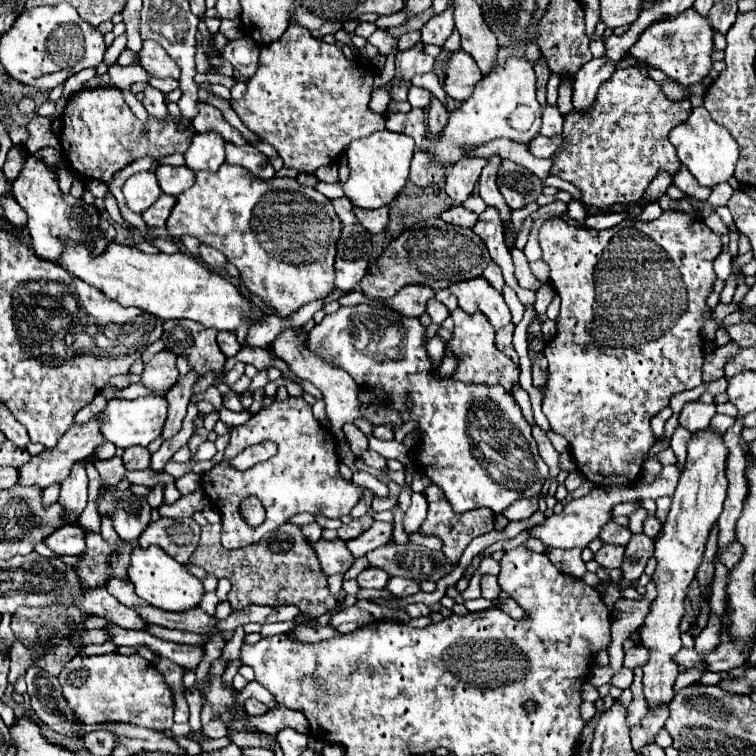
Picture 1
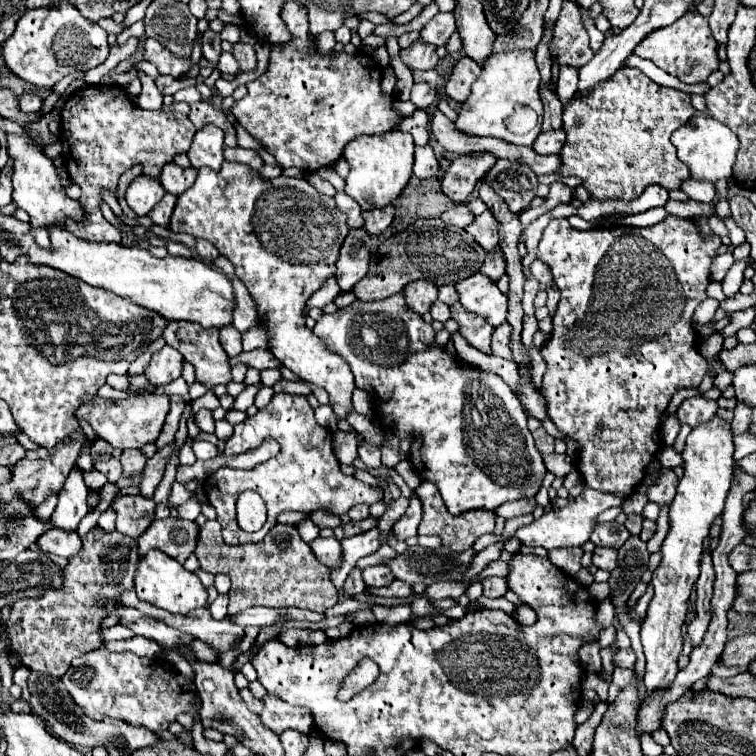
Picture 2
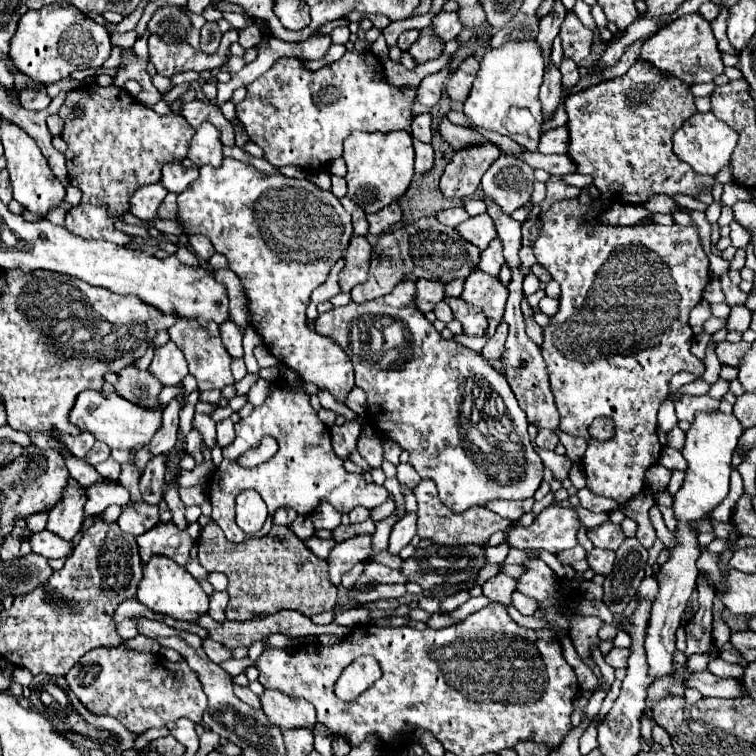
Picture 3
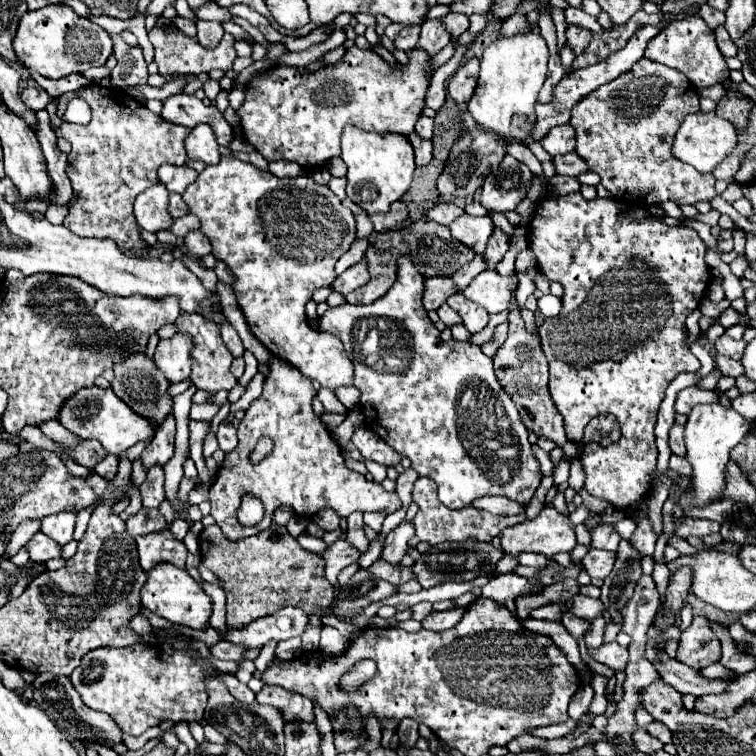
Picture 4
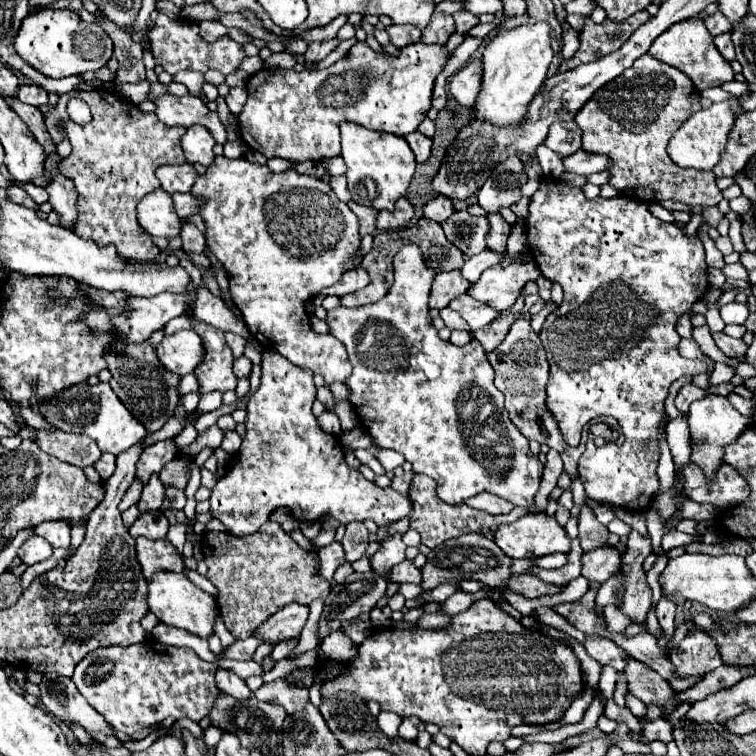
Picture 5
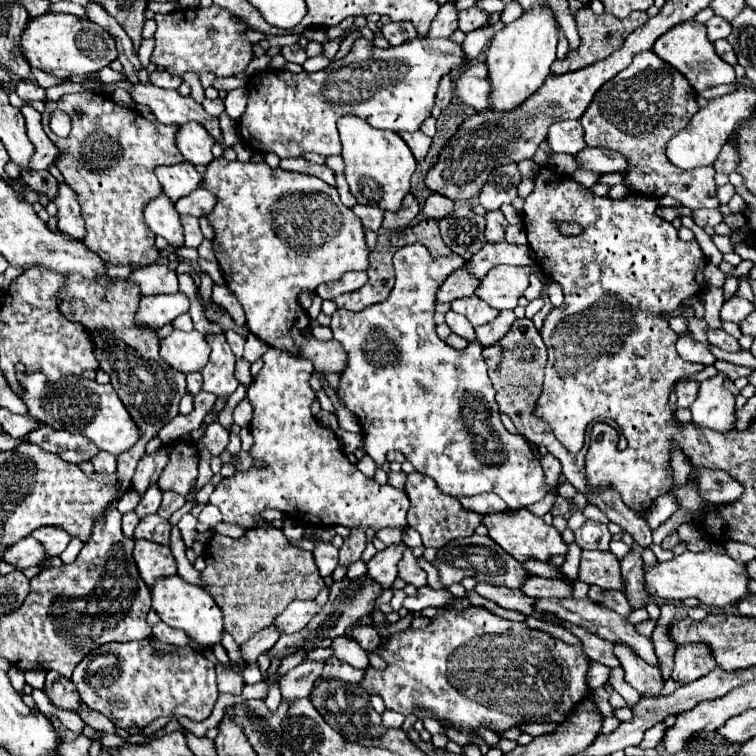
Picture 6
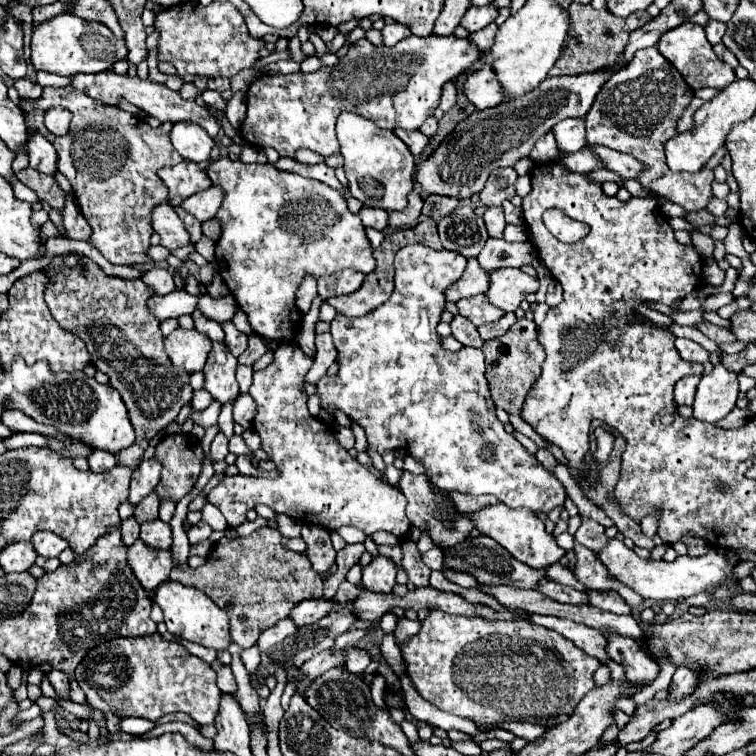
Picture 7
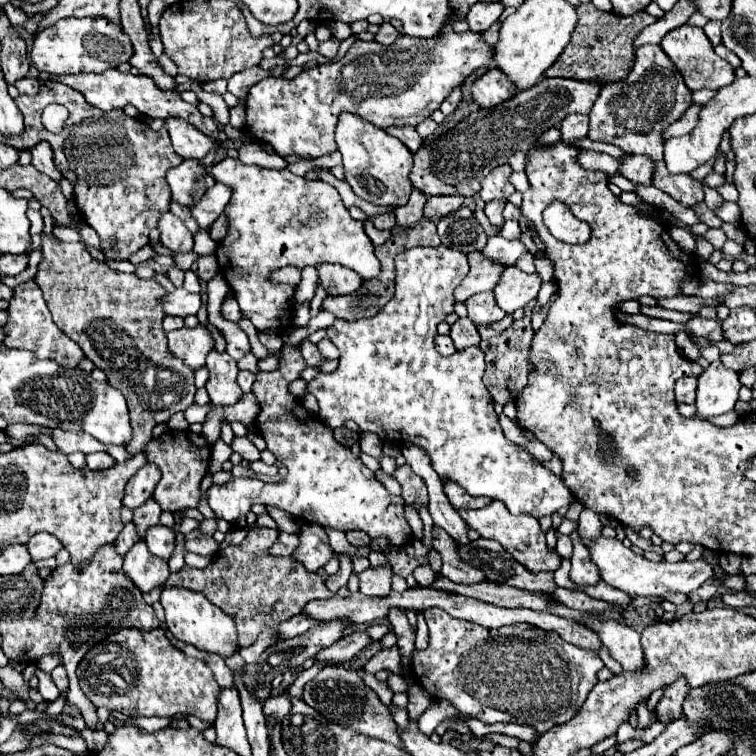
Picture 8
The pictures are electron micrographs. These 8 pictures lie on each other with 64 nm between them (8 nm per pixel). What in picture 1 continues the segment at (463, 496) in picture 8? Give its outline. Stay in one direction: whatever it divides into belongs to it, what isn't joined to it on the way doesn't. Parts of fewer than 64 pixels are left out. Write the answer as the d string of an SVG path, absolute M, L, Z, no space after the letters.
M538 496L526 498L526 500L516 500L516 504L512 504L510 508L504 510L504 516L506 516L508 520L526 520L526 518L530 518L536 510L538 510Z

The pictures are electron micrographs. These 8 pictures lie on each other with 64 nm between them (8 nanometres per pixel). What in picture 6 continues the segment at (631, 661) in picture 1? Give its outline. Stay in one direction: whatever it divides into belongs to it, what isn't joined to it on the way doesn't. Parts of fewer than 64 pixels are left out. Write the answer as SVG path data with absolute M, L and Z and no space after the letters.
M564 622L564 626L566 626L572 634L576 634L576 636L580 638L582 648L584 648L584 654L586 654L588 658L592 658L592 660L596 660L596 662L600 662L600 664L604 664L604 666L608 666L608 668L620 666L620 660L614 656L614 644L602 640L602 638L596 636L596 634L586 632L584 628L578 628L578 626L566 624L566 622Z

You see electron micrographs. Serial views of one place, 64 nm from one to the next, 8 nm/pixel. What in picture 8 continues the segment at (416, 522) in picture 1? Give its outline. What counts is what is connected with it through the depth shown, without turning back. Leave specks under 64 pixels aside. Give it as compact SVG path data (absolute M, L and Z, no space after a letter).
M376 566L366 568L358 574L360 578L360 592L364 596L388 596L392 584L392 568L390 566Z

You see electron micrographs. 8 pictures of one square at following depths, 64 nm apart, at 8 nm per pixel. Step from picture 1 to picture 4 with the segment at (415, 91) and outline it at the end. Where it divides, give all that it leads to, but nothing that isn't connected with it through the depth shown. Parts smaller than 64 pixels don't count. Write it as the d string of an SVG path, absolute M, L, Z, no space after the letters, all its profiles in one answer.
M460 46L456 48L454 56L450 58L450 62L446 62L444 66L440 66L432 76L430 76L430 84L428 84L428 92L426 92L426 106L432 110L438 110L444 104L446 98L446 80L456 72L456 68L460 66L460 60L464 56L468 46Z

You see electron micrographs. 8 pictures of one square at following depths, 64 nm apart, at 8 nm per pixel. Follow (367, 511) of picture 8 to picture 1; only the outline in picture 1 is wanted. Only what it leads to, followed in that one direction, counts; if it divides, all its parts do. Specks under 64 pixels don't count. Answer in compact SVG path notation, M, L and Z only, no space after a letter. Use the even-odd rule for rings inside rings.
M302 396L289 397L282 402L274 400L271 405L254 414L246 424L234 426L222 462L202 476L202 486L208 498L218 506L222 514L222 546L226 550L246 548L302 512L310 512L314 516L322 514L326 518L342 518L344 514L350 514L350 510L362 496L362 488L354 486L352 482L346 482L338 474L336 440L312 416L312 408L304 402ZM264 440L272 440L278 446L278 454L272 456L268 462L260 462L244 472L236 470L230 464L230 460L238 456L246 446ZM250 496L262 498L266 520L260 526L250 526L240 512L242 500Z

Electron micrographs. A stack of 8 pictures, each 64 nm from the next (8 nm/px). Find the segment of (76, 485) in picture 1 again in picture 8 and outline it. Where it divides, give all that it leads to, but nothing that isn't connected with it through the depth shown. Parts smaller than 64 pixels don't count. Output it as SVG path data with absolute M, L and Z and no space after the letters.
M48 532L34 534L34 536L28 540L26 546L28 546L28 550L30 550L32 560L52 558L52 556L56 556L56 554L62 550L62 542L60 542L56 536L50 536Z

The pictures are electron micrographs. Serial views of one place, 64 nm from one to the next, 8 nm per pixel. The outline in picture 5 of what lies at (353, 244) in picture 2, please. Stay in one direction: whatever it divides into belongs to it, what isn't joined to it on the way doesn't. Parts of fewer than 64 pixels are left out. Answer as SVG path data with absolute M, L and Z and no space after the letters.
M358 266L358 268L352 268L352 270L346 270L342 274L342 278L338 280L338 284L322 290L322 294L334 294L334 296L344 296L344 294L350 294L350 292L358 292L360 288L364 288L366 284L370 282L370 276L368 272Z

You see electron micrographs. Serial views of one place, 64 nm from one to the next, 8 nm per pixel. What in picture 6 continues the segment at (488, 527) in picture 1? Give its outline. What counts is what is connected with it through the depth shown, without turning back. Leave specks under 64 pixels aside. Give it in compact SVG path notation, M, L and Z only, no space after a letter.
M420 472L408 474L406 480L406 494L412 502L410 510L408 510L408 526L418 530L422 536L424 546L430 548L440 548L444 544L448 544L454 538L464 538L474 534L474 530L482 524L484 514L478 512L470 512L466 508L462 508L462 504L456 498L450 498L446 494L442 494L438 490L438 486L434 484L434 480L430 480L430 476L424 476Z

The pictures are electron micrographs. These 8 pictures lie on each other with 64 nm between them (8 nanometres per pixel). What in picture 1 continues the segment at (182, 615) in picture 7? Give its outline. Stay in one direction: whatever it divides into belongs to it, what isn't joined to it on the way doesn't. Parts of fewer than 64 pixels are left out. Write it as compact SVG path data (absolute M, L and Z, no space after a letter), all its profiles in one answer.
M134 546L134 552L130 554L130 568L128 568L128 578L132 580L132 584L136 586L136 594L160 608L160 610L168 610L168 612L184 612L190 608L196 608L204 596L204 586L198 578L194 578L186 566L178 564L174 558L166 556L166 552L162 552L162 548L140 548Z

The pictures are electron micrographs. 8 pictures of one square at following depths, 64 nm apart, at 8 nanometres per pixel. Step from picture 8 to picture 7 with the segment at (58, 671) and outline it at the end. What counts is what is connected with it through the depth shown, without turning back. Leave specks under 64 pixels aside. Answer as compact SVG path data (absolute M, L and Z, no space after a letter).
M54 668L54 670L48 672L48 680L50 680L50 684L54 686L58 700L60 700L60 702L68 702L68 700L70 700L70 680L68 680L68 676L66 676L64 672L58 672L58 670Z

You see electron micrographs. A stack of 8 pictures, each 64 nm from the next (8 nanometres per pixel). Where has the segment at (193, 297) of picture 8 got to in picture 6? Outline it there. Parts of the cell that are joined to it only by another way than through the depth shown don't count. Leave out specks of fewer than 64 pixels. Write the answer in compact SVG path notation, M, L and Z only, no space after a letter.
M160 294L160 296L144 296L140 298L138 312L136 312L136 324L138 328L150 328L158 330L164 324L170 324L176 316L188 312L190 302L188 296L178 294Z

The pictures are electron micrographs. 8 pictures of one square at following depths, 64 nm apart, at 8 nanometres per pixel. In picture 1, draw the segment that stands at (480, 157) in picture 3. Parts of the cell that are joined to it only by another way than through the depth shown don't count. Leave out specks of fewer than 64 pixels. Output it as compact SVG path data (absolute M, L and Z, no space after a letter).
M472 156L454 164L446 176L446 194L456 204L462 204L472 194L484 166L486 158L472 158Z

